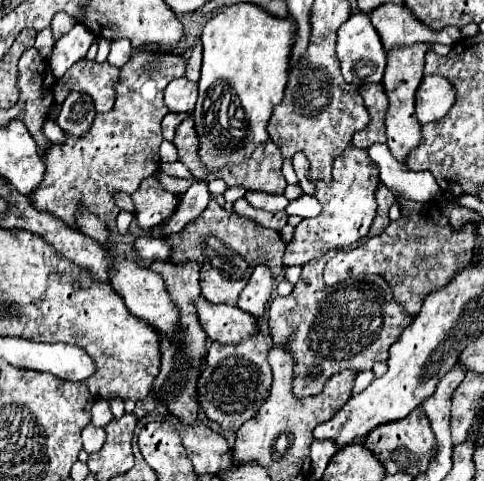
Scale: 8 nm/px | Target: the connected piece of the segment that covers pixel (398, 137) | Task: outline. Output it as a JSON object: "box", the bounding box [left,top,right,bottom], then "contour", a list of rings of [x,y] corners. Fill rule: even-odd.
{"box":[383,43,431,163],"contour":[[[415,43],[409,47],[393,47],[387,53],[387,67],[385,67],[385,77],[383,77],[383,87],[389,97],[389,111],[385,115],[387,147],[395,155],[395,159],[403,163],[409,151],[417,147],[417,143],[421,141],[421,123],[415,117],[415,91],[423,79],[425,55],[429,49],[431,49],[429,43]]]}

